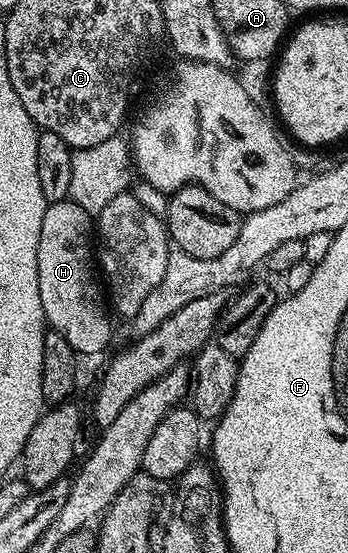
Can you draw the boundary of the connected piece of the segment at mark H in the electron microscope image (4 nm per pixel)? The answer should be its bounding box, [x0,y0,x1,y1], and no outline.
[38,200,113,356]

